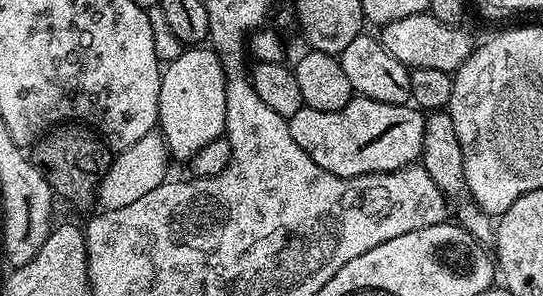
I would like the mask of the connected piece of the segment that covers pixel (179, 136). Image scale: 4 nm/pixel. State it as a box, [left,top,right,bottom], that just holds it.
[158,48,226,160]

